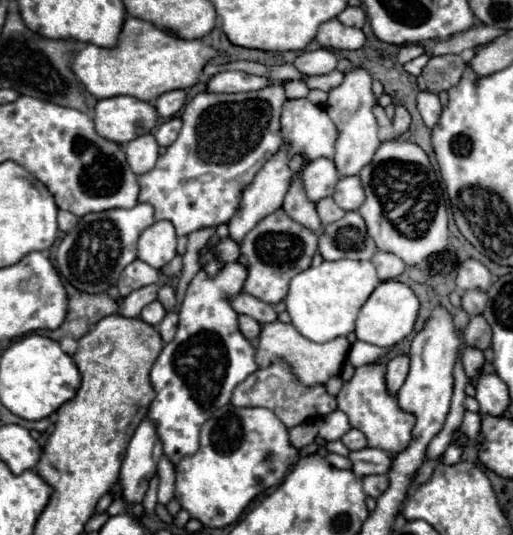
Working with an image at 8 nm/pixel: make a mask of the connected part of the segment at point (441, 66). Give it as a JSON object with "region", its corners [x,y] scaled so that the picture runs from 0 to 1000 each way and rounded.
{"region":[[[869,101],[869,105],[842,105],[838,116],[827,123],[823,138],[815,142],[815,164],[834,172],[862,172],[897,153],[908,120],[897,105]]]}

